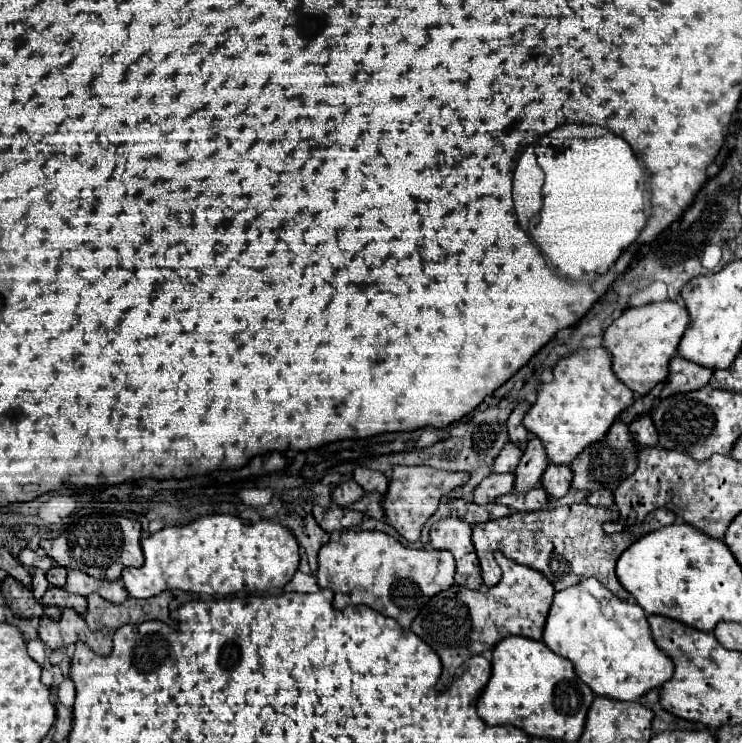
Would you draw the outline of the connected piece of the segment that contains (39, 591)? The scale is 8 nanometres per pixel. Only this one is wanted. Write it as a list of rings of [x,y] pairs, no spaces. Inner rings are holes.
[[[31,567],[29,573],[31,573],[31,577],[33,577],[33,583],[31,583],[33,597],[35,597],[35,599],[41,599],[43,593],[47,591],[47,587],[49,587],[49,581],[45,579],[45,571],[41,571],[41,569],[37,569],[37,567]]]

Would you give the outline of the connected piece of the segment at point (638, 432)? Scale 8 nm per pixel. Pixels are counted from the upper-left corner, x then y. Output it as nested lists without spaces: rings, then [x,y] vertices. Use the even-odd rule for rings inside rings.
[[[641,415],[637,417],[631,425],[629,425],[635,441],[641,445],[641,447],[655,447],[657,441],[659,441],[659,435],[653,427],[653,421],[649,415]]]

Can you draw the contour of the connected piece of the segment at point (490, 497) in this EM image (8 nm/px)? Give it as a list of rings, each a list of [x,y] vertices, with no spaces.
[[[491,473],[491,477],[485,477],[477,489],[475,489],[475,503],[485,505],[493,503],[497,497],[511,493],[515,487],[515,473]]]

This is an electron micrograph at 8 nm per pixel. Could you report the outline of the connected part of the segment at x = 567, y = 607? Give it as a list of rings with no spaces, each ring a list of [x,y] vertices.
[[[585,579],[563,591],[557,591],[553,605],[547,615],[543,643],[551,647],[557,655],[569,659],[575,665],[575,673],[583,683],[587,683],[595,695],[605,695],[621,701],[635,701],[651,689],[659,689],[665,681],[673,677],[673,661],[661,651],[651,635],[645,611],[637,603],[621,601],[609,589],[605,589],[597,579]]]

